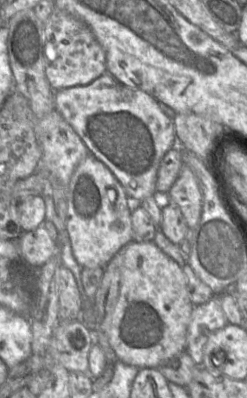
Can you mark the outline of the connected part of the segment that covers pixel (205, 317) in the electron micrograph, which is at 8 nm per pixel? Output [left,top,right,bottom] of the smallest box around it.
[185,297,227,365]

